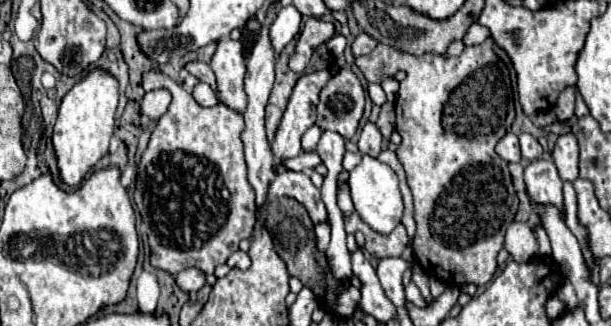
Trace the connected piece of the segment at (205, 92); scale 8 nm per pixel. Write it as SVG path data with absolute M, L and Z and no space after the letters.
M198 83L198 85L194 87L194 91L192 91L192 97L194 97L196 103L202 105L202 107L212 107L212 105L218 103L218 97L216 97L216 93L212 91L212 87L208 87L208 83Z

